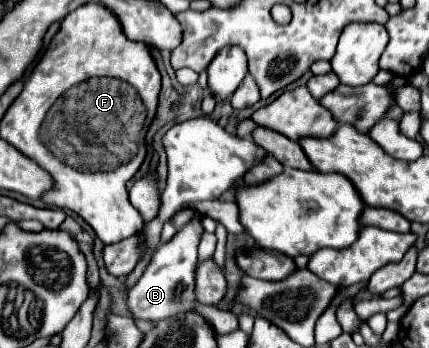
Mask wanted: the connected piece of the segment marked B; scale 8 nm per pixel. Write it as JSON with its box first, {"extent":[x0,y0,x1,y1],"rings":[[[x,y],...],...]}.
{"extent":[128,215,204,321],"rings":[[[196,215],[168,243],[160,243],[140,281],[130,289],[128,307],[134,319],[160,321],[178,313],[194,311],[194,275],[198,263],[198,243],[204,233],[202,215]]]}

